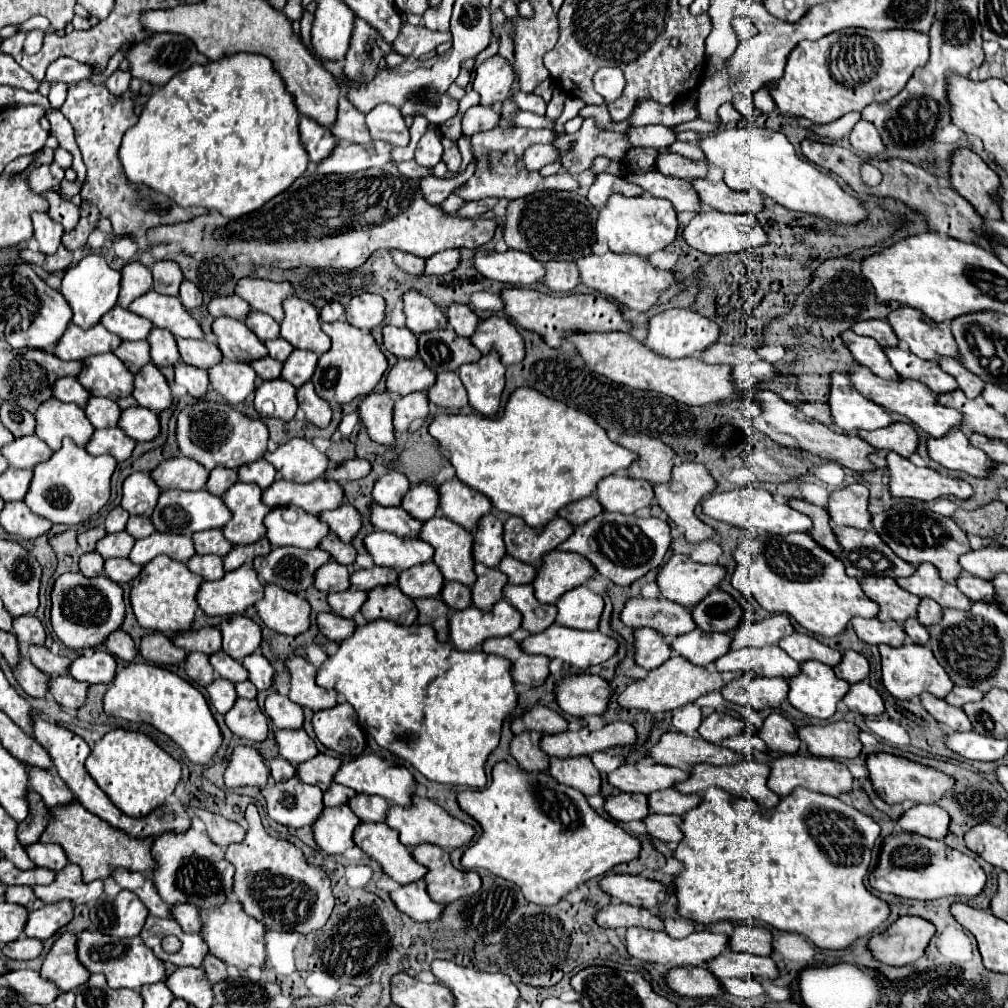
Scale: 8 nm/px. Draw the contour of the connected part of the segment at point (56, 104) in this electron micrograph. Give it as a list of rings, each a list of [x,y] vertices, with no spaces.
[[[52,83],[52,89],[48,93],[48,99],[52,103],[54,109],[60,109],[64,99],[66,99],[66,91],[68,91],[68,85],[66,83]]]

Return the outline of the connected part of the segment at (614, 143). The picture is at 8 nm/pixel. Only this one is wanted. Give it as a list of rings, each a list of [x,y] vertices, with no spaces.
[[[584,119],[582,127],[574,135],[564,135],[554,141],[554,147],[560,151],[560,163],[568,173],[582,173],[592,165],[592,159],[604,155],[612,161],[620,161],[622,155],[630,149],[626,135],[604,131],[594,125],[592,119]]]

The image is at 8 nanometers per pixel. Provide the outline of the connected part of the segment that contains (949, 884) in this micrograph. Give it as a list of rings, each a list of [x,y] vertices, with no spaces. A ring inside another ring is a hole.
[[[908,831],[892,833],[886,837],[880,863],[870,875],[870,885],[880,893],[892,893],[910,899],[940,899],[940,897],[976,897],[986,885],[986,873],[976,863],[976,859],[948,847],[944,841],[928,839]],[[932,889],[942,891],[942,895],[932,895]]]

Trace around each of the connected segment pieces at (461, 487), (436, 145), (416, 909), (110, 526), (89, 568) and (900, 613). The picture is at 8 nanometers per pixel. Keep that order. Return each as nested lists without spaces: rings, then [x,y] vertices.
[[[460,479],[440,485],[440,511],[468,531],[476,531],[480,519],[492,513],[492,509],[494,507],[486,495],[466,487]]]
[[[426,131],[422,139],[418,141],[414,161],[426,169],[432,169],[442,157],[442,145],[440,145],[440,135],[434,131]]]
[[[420,879],[416,883],[402,885],[398,891],[390,893],[396,907],[406,913],[410,919],[424,923],[424,921],[436,921],[442,917],[444,905],[434,903],[430,895],[426,895],[426,881]]]
[[[116,507],[108,513],[106,517],[106,531],[108,533],[118,533],[118,531],[124,531],[126,529],[126,521],[128,521],[130,513],[124,511],[122,507]]]
[[[96,551],[84,553],[80,557],[80,573],[86,575],[88,579],[94,579],[98,575],[104,575],[104,559]]]
[[[868,577],[862,581],[862,589],[880,605],[878,619],[882,621],[896,621],[904,625],[906,619],[918,615],[920,599],[898,587],[892,577]]]

